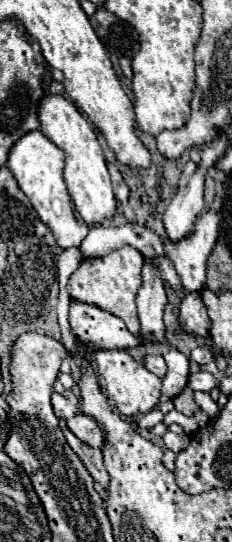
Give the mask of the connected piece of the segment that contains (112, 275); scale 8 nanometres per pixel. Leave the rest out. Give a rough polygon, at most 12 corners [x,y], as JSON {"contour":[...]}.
{"contour":[[130,245],[84,259],[68,281],[78,301],[120,317],[132,335],[144,257]]}

